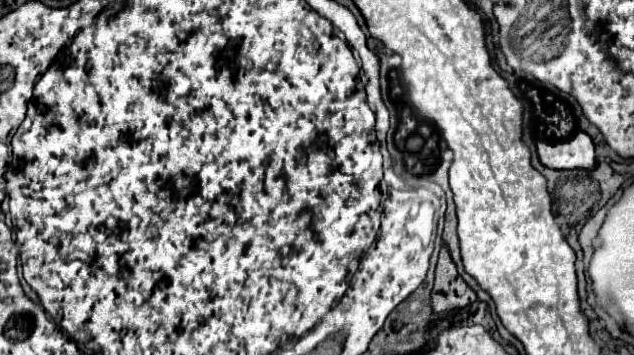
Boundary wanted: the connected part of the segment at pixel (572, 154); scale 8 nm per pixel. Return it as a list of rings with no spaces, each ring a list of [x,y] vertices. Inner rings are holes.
[[[578,130],[566,140],[548,144],[540,142],[536,144],[540,162],[546,168],[554,170],[574,170],[574,168],[596,168],[596,152],[592,138]]]

